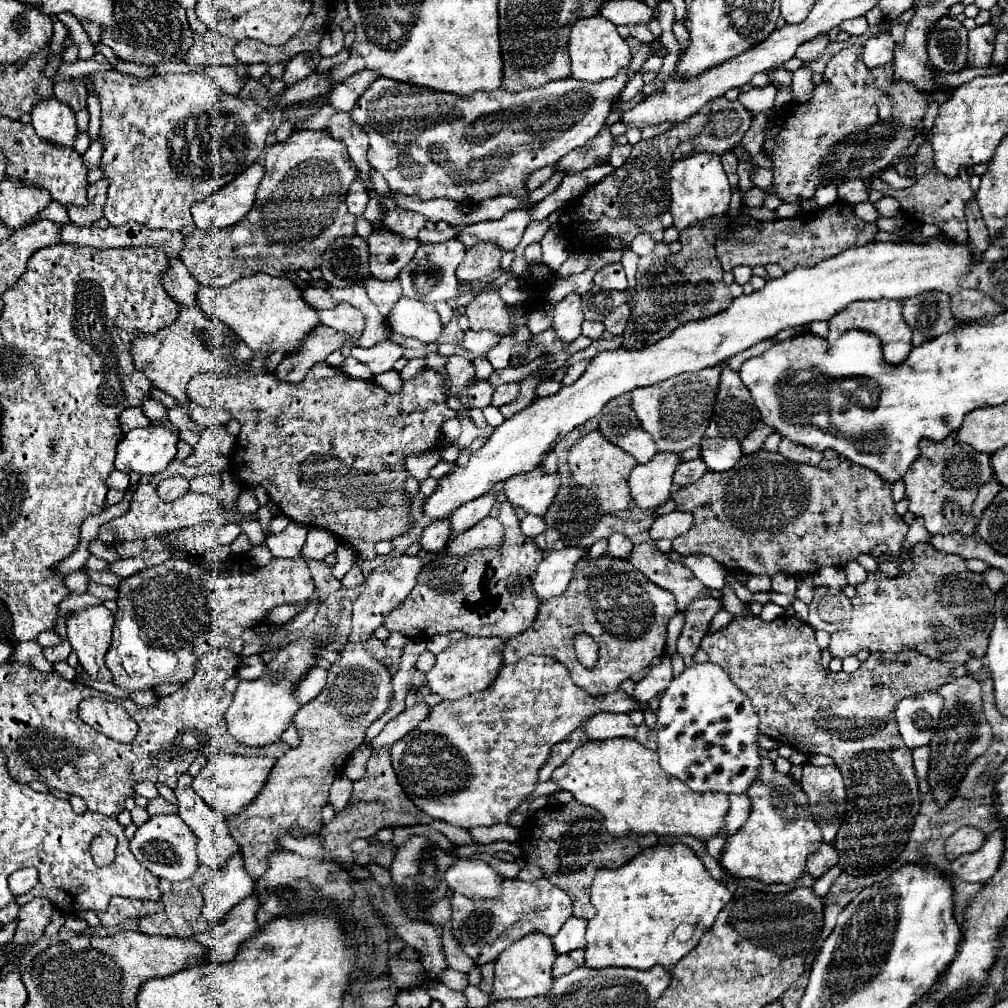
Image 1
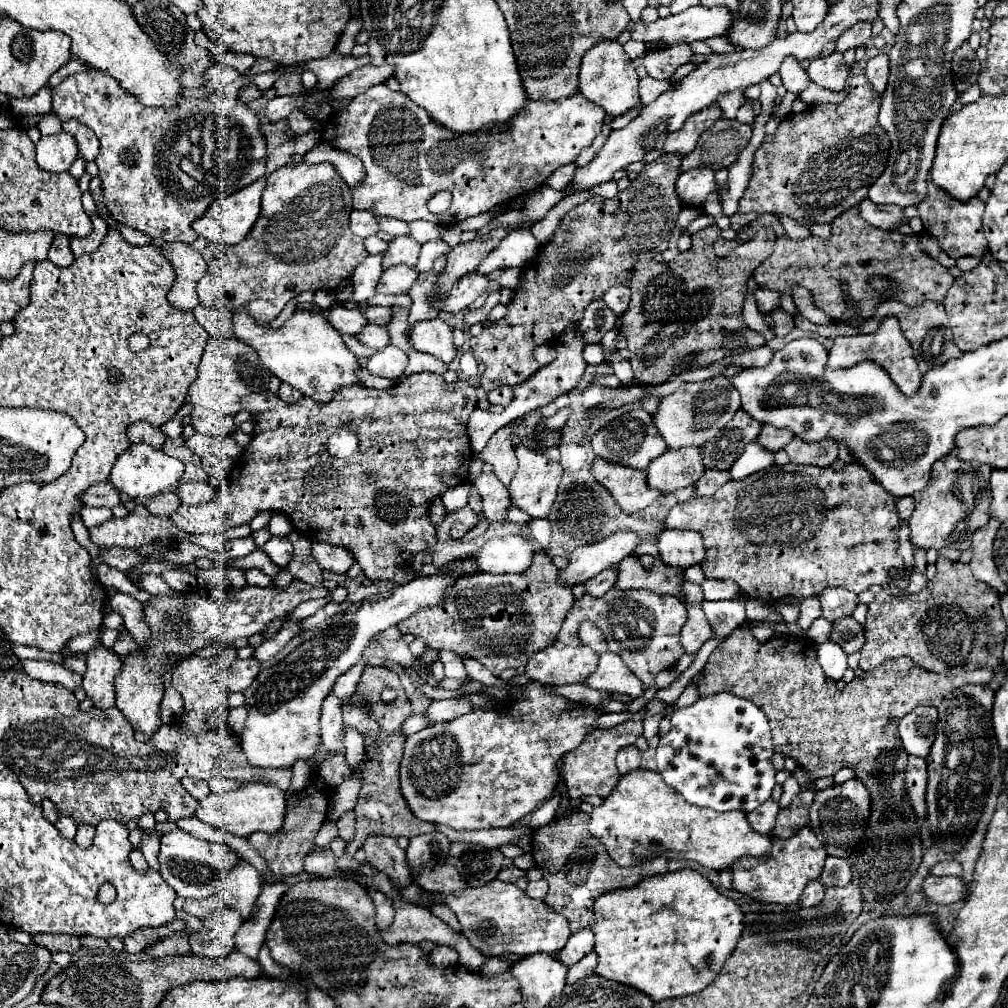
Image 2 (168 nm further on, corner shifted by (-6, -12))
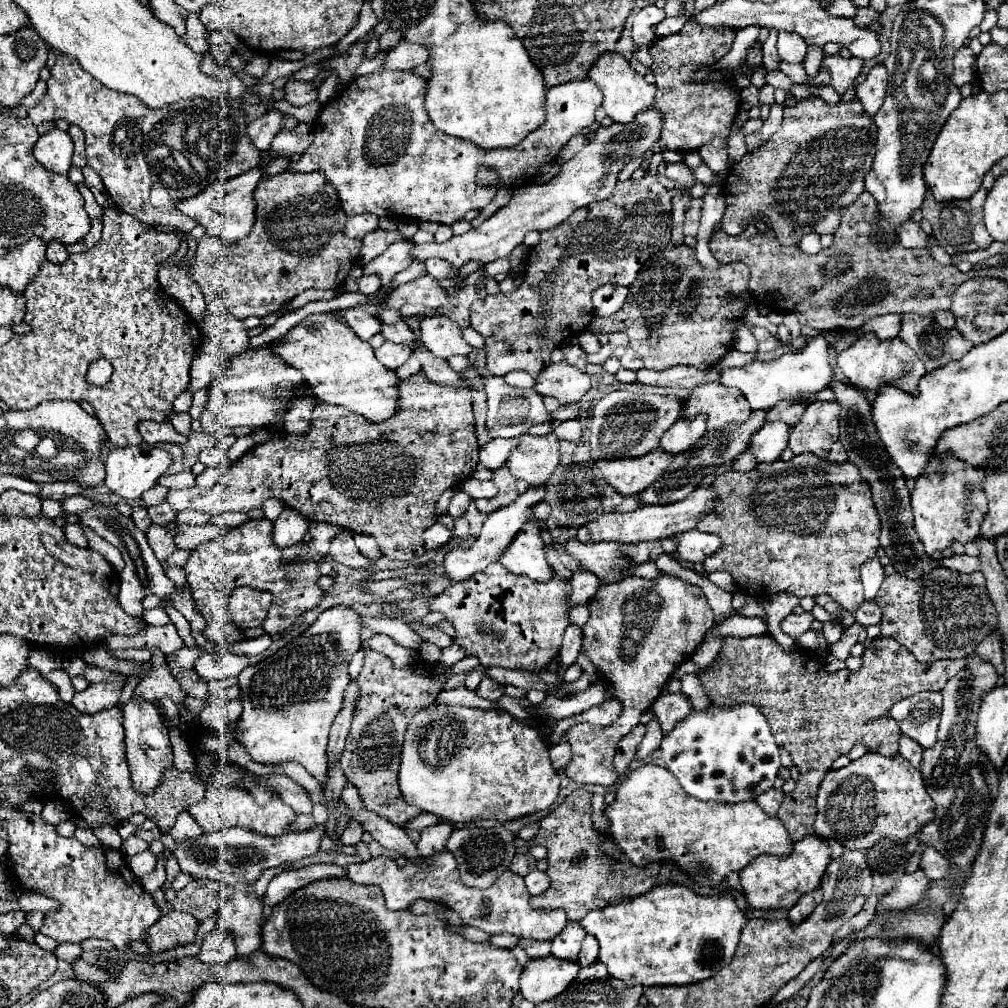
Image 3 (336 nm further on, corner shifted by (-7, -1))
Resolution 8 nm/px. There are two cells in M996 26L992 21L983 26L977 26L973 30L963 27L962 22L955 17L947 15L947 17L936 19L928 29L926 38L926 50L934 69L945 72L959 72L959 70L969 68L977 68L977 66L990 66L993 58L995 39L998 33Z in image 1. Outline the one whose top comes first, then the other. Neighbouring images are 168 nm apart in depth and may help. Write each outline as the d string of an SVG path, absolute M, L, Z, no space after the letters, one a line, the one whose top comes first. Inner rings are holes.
M955 17L936 19L928 29L926 50L934 69L959 72L967 67L968 31Z
M992 21L983 26L977 26L973 30L968 30L968 52L967 66L977 68L977 66L990 66L993 58L995 39L998 33Z

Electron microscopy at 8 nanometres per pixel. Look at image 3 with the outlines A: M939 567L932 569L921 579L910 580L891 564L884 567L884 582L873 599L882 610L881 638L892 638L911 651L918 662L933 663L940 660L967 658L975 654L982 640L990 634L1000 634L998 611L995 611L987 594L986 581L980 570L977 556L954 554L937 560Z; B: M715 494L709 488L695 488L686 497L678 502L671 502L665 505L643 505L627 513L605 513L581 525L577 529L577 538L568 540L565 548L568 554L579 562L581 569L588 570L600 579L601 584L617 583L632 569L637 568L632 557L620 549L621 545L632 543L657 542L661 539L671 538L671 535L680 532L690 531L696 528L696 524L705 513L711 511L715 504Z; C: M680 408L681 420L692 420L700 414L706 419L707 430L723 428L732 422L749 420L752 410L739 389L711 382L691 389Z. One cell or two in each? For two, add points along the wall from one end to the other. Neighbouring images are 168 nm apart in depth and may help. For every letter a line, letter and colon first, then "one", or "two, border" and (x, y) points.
A: two, border (939, 566), (961, 572), (978, 571)
B: two, border (576, 540), (588, 543), (615, 541), (620, 545)
C: one

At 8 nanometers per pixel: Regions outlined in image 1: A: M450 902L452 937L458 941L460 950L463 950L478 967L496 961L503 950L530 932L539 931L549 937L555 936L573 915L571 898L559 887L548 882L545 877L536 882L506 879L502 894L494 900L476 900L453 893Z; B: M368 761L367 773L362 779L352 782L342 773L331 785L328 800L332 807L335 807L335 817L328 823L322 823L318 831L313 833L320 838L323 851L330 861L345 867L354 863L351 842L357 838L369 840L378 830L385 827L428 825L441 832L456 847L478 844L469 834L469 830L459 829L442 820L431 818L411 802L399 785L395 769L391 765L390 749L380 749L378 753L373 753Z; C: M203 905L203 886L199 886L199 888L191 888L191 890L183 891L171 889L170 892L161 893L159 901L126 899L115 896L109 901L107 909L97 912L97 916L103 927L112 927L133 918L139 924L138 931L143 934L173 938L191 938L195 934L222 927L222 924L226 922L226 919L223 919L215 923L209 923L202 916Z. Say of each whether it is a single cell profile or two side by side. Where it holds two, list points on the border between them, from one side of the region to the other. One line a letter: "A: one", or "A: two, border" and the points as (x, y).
A: one
B: two, border (354, 782), (348, 801), (342, 808), (336, 811)
C: two, border (159, 901), (161, 908), (158, 911), (135, 918)

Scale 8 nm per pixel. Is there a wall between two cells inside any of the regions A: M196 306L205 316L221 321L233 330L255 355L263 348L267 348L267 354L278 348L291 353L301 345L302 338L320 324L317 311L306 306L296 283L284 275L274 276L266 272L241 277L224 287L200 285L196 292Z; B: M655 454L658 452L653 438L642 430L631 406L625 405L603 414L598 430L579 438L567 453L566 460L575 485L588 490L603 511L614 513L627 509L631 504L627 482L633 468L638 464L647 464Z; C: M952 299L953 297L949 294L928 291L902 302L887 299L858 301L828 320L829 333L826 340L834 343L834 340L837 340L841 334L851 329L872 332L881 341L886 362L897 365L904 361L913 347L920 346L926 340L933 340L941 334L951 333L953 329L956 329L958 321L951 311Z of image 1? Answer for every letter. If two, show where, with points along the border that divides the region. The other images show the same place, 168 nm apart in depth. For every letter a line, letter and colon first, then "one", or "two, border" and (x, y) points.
A: one
B: two, border (598, 428), (612, 443), (630, 453), (638, 463)
C: two, border (902, 302), (902, 316), (910, 327), (911, 342), (914, 346)

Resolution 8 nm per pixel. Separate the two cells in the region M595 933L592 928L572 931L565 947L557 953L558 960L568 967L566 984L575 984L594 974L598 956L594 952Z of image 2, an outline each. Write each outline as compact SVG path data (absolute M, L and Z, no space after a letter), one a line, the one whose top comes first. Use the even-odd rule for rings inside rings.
M583 928L577 931L572 931L572 934L567 939L565 947L557 953L558 960L571 967L577 964L578 960L584 958L586 954L594 951L595 933L592 928Z
M594 951L586 954L584 958L577 961L577 964L568 967L566 984L575 984L577 981L582 981L584 978L592 976L592 974L594 974L595 967L597 967L597 963L598 956Z

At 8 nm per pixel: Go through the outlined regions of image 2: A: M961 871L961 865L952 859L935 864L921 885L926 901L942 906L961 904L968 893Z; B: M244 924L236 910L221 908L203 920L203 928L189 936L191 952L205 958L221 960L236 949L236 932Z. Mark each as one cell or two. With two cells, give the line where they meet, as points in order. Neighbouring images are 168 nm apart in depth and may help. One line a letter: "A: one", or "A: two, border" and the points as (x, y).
A: two, border (930, 874), (957, 875), (960, 877)
B: one

